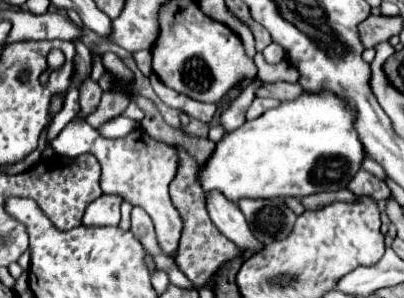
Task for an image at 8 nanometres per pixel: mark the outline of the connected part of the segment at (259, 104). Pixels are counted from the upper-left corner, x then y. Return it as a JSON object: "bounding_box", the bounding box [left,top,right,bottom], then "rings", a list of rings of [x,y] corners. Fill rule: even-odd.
{"bounding_box":[247,97,279,119],"rings":[[[257,97],[257,99],[251,103],[249,111],[247,111],[247,119],[255,119],[255,117],[259,117],[261,113],[265,113],[267,109],[273,109],[273,107],[277,107],[277,105],[279,105],[277,99],[263,99],[263,97]]]}

